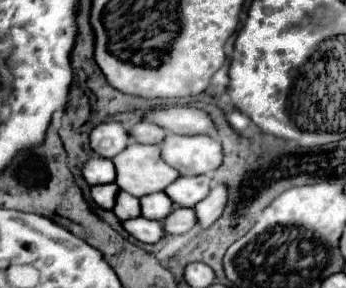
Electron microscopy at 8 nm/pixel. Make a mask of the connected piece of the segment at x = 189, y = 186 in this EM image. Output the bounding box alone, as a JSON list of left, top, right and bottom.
[165,175,211,207]

